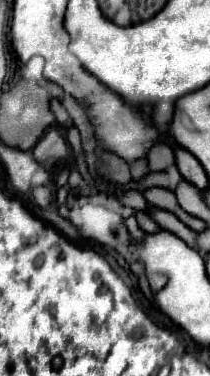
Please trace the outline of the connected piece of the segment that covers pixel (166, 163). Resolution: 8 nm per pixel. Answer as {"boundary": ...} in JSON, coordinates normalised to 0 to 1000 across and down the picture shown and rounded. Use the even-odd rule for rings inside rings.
{"boundary":[[[757,380],[710,402],[710,455],[795,455],[833,444],[833,402],[805,380]]]}

